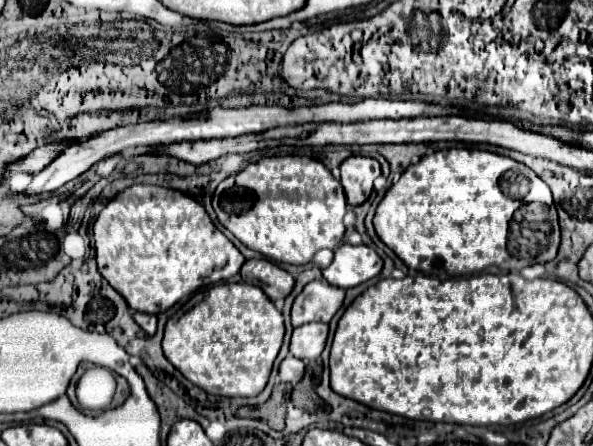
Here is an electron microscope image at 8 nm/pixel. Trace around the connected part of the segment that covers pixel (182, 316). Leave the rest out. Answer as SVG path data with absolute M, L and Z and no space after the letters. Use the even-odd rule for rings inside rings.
M229 282L195 292L169 318L163 352L187 380L209 394L259 394L269 380L283 336L283 314L265 292L253 284Z

